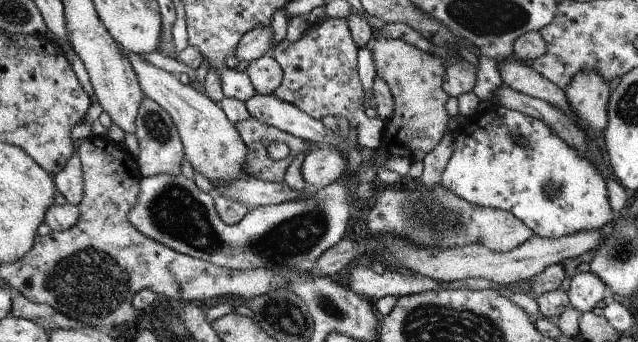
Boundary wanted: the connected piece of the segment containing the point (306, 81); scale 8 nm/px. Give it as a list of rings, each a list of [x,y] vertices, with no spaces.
[[[324,18],[319,25],[310,25],[300,40],[290,42],[288,39],[283,39],[270,52],[283,70],[282,84],[275,90],[273,95],[276,95],[280,100],[297,106],[314,120],[320,121],[329,116],[346,118],[350,128],[354,128],[357,132],[357,140],[353,142],[354,151],[361,148],[380,150],[384,122],[382,120],[371,120],[366,116],[365,92],[363,91],[357,65],[358,51],[359,48],[352,40],[346,19]]]

